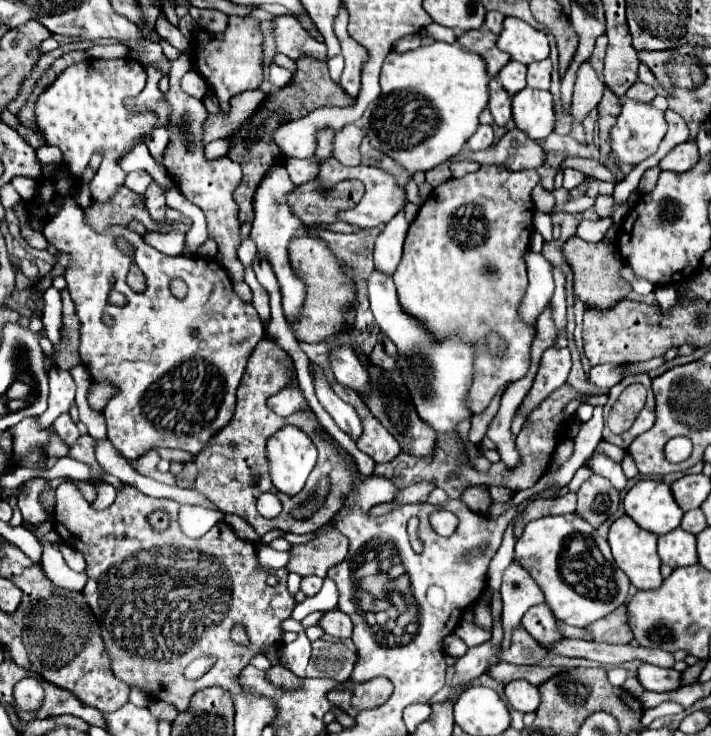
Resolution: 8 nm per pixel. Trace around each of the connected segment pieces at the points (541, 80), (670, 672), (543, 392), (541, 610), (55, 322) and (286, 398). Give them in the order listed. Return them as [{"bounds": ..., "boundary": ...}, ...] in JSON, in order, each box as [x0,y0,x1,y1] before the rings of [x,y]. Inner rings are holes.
[{"bounds":[528,58,552,90],"boundary":[[[548,58],[528,66],[528,86],[530,88],[550,90],[550,76],[552,76],[552,62]]]},{"bounds":[638,664,682,692],"boundary":[[[642,664],[638,668],[640,684],[650,692],[674,692],[682,686],[682,674],[674,668],[660,668],[654,664]]]},{"bounds":[520,346,572,414],"boundary":[[[554,346],[548,348],[540,362],[540,370],[536,374],[534,386],[520,406],[520,412],[530,414],[530,410],[536,408],[550,392],[560,388],[566,382],[570,368],[572,368],[572,360],[570,360],[568,348],[562,348],[562,350],[558,350]]]},{"bounds":[522,604,564,648],"boundary":[[[538,604],[538,606],[532,606],[524,618],[522,618],[522,624],[524,628],[528,630],[528,634],[544,648],[550,648],[554,646],[556,642],[560,642],[564,638],[564,634],[558,630],[558,624],[556,624],[556,618],[554,614],[548,610],[546,604]]]},{"bounds":[42,286,62,344],"boundary":[[[50,286],[44,292],[44,314],[42,314],[46,336],[52,344],[58,344],[60,340],[60,328],[62,328],[62,298],[60,292]]]},{"bounds":[268,380,308,416],"boundary":[[[294,380],[290,386],[286,386],[282,392],[278,392],[276,396],[272,396],[268,400],[268,408],[280,416],[290,416],[296,410],[308,408],[308,402],[304,400],[304,396],[298,388],[298,382]]]}]

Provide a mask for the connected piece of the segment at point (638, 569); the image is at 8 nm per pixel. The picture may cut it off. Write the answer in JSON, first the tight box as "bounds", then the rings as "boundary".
{"bounds":[608,516,662,590],"boundary":[[[622,516],[610,526],[608,542],[610,542],[610,548],[612,548],[614,560],[628,574],[630,582],[638,590],[656,590],[656,588],[662,586],[660,558],[658,558],[658,552],[656,552],[656,538],[658,538],[656,534],[642,530],[630,516]]]}

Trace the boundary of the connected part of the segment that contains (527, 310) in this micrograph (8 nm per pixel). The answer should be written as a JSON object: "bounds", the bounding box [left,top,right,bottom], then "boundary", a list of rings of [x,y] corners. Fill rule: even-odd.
{"bounds":[520,252,554,324],"boundary":[[[536,252],[526,254],[528,286],[524,302],[520,304],[520,316],[534,324],[540,316],[540,310],[550,302],[554,294],[554,280],[552,280],[552,266],[550,262]]]}

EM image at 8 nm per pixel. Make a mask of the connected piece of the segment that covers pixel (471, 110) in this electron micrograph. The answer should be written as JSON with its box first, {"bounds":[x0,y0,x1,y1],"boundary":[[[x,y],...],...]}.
{"bounds":[362,42,490,172],"boundary":[[[434,42],[430,46],[420,46],[404,54],[390,52],[380,72],[382,92],[376,100],[368,104],[362,116],[362,126],[374,148],[392,156],[410,172],[416,172],[416,168],[432,168],[434,164],[444,160],[442,152],[446,152],[446,160],[460,154],[468,138],[476,132],[480,124],[478,118],[488,106],[488,82],[490,74],[486,70],[484,58],[460,48],[458,44]]]}

